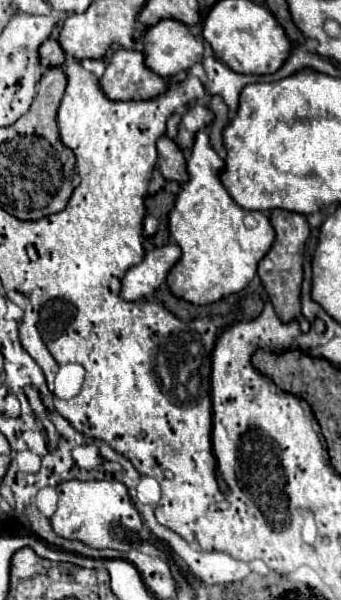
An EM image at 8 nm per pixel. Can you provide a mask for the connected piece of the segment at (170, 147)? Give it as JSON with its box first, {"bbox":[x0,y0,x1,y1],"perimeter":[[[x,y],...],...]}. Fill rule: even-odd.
{"bbox":[157,136,187,184],"perimeter":[[[161,136],[157,140],[157,152],[159,152],[157,164],[159,164],[163,178],[183,184],[183,180],[187,180],[187,170],[185,170],[185,158],[179,146],[171,138]]]}

